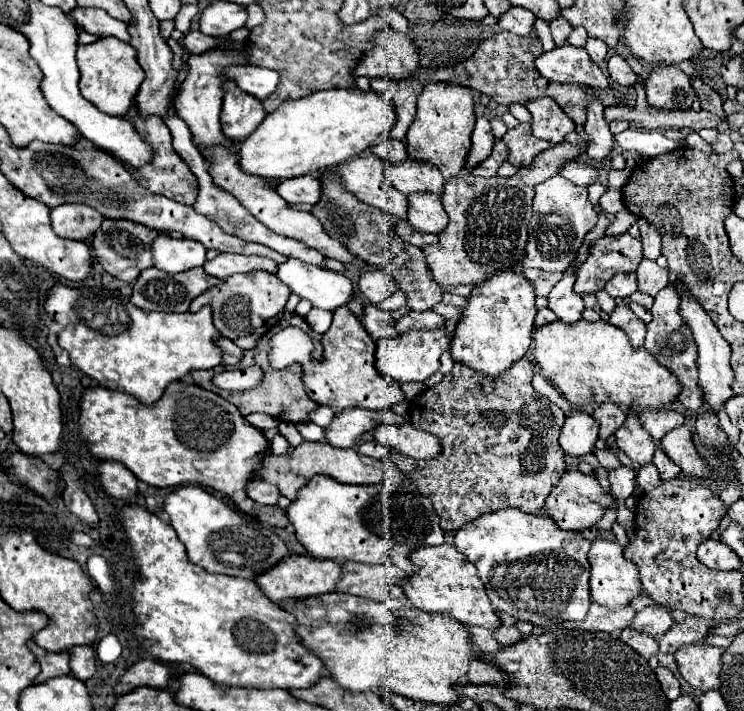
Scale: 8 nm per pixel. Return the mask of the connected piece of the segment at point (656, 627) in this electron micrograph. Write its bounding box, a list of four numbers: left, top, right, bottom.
[630,604,674,638]

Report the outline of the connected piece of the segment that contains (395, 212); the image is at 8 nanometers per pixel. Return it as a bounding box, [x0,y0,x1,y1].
[334,154,408,218]

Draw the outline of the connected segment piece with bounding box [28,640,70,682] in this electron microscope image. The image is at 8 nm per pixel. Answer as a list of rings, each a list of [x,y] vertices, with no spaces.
[[[34,640],[28,642],[28,648],[36,654],[40,668],[42,668],[36,682],[44,682],[44,680],[50,680],[56,676],[70,674],[70,654],[68,652],[48,652],[48,650],[40,648]]]

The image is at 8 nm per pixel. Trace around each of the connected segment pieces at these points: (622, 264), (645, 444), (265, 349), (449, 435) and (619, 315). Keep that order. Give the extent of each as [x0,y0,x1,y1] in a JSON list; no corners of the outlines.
[[574,232,642,294],[616,412,658,464],[192,314,322,424],[388,354,566,532],[610,306,646,348]]

